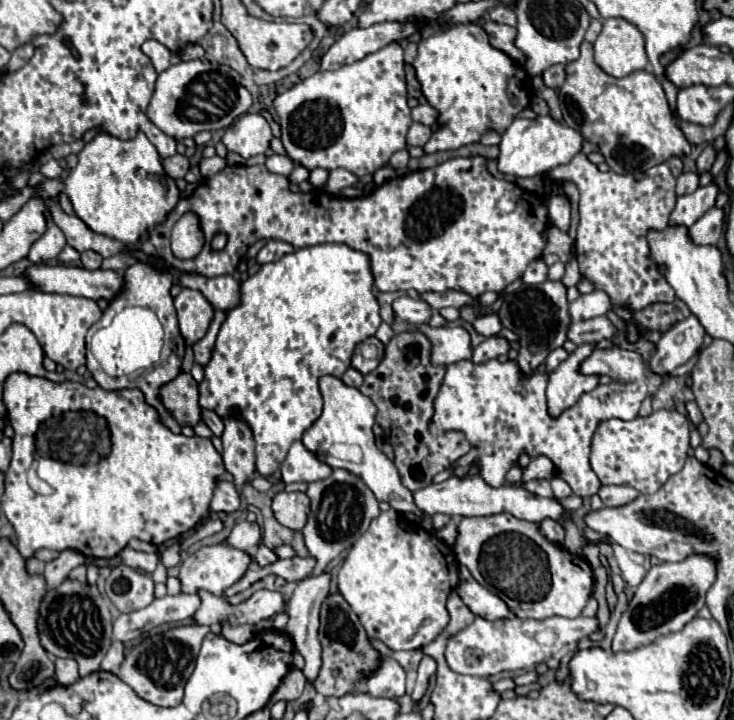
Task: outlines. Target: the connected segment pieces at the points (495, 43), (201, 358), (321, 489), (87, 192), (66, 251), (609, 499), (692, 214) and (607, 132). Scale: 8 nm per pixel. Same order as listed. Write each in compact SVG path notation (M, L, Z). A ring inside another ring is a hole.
M487 22L485 26L485 32L489 34L489 42L493 48L497 50L503 50L505 54L509 54L517 64L525 64L525 56L521 54L521 50L517 50L515 46L515 36L517 36L517 30L507 26L507 24L497 24L497 22Z
M215 310L215 316L211 320L211 326L209 326L207 334L199 342L193 344L193 352L195 352L195 362L197 364L205 366L209 362L211 352L213 352L213 344L215 344L215 336L217 336L223 320L225 320L225 312L223 310Z
M333 470L329 478L311 482L307 496L311 498L311 514L305 528L307 534L303 534L303 538L311 556L317 560L313 576L319 576L335 556L349 550L357 538L367 532L371 520L379 516L379 502L375 500L373 492L347 470Z
M143 132L133 140L119 140L109 134L95 136L79 152L79 164L65 180L65 192L75 214L97 234L137 244L147 228L161 224L179 202L179 188L163 170L157 148Z
M65 246L63 250L61 250L61 254L57 256L57 260L61 262L61 264L75 264L75 262L79 262L80 254L77 250L73 250L71 246Z
M601 486L597 494L603 500L603 504L609 506L609 508L625 506L639 496L639 492L631 486Z
M709 184L709 186L701 186L697 188L693 194L687 196L679 196L675 210L669 216L669 224L671 226L693 226L693 222L697 222L709 208L715 206L715 198L717 198L717 184Z
M583 42L581 56L567 64L567 78L559 90L559 104L565 124L591 142L617 174L645 172L673 156L683 158L691 154L691 144L659 80L645 70L637 70L625 78L605 74L595 64L593 46L589 42Z

